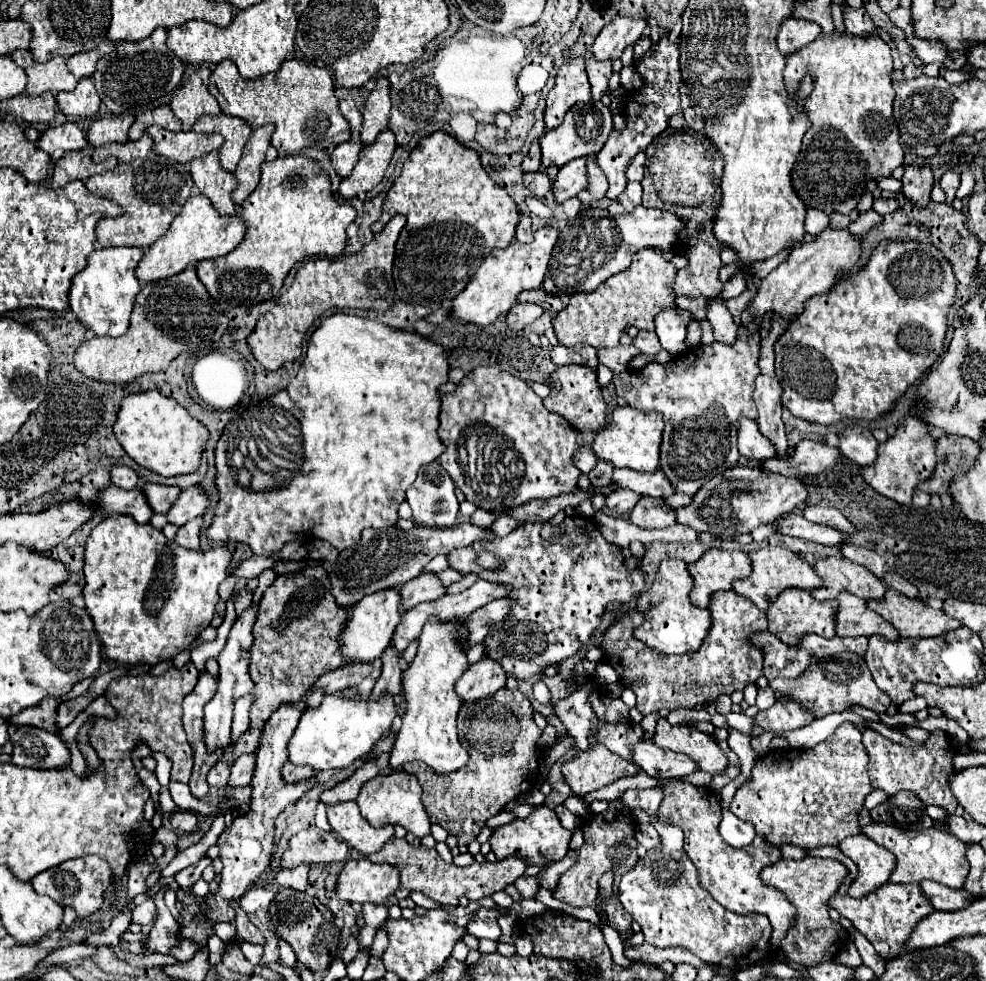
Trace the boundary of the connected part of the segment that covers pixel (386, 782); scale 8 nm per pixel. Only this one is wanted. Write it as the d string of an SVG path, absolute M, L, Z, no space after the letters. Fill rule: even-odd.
M394 771L390 775L378 775L370 781L366 781L360 789L360 795L356 799L362 817L372 827L384 827L384 825L402 825L408 833L416 837L424 837L430 833L430 819L426 815L426 809L420 801L422 797L422 787L418 779L406 771Z

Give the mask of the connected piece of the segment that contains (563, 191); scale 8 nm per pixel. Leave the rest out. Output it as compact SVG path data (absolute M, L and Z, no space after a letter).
M588 157L574 159L558 171L558 177L556 177L556 183L552 189L558 203L564 203L566 199L576 197L582 189L586 189L586 183L588 183L586 163L588 163Z

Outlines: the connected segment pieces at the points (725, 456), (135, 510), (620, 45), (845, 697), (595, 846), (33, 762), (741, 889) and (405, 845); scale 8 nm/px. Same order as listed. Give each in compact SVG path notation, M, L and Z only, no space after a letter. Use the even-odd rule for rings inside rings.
M740 327L738 341L734 345L698 345L682 353L680 357L668 361L668 363L648 363L640 371L622 371L614 375L614 387L616 393L622 395L630 407L636 409L650 409L664 415L664 433L662 433L662 449L660 449L660 469L670 479L674 491L684 495L694 495L702 483L710 481L714 475L720 475L722 471L734 467L740 459L738 447L736 447L736 431L738 431L738 419L748 417L752 421L758 421L758 413L754 407L754 379L760 373L758 367L760 359L760 335L758 331L750 331L748 327Z
M114 485L104 487L96 499L92 501L96 511L104 513L120 513L120 515L130 515L136 523L148 523L150 517L154 515L150 505L146 503L146 497L142 495L140 487L124 491Z
M618 15L612 19L612 23L608 23L600 31L600 35L590 47L590 53L598 61L606 61L606 59L616 61L628 45L634 45L642 37L644 29L646 29L644 19L632 19L632 17Z
M852 651L822 657L818 663L812 663L810 667L806 667L806 671L802 671L802 675L798 675L796 679L792 681L776 679L770 683L770 687L774 691L782 691L786 697L806 707L806 711L810 711L816 719L834 711L846 711L854 705L872 709L876 713L884 713L890 707L890 697L876 687L870 675L870 669L866 667L866 661Z
M612 803L610 809L606 813L602 813L600 817L594 817L592 823L588 823L588 829L584 831L584 845L580 847L580 855L578 855L578 863L572 865L566 873L560 875L558 887L554 889L554 897L562 903L568 903L572 907L592 907L596 911L600 911L600 915L604 915L604 921L616 929L620 935L630 935L630 923L632 917L624 911L624 907L618 901L618 881L620 877L630 871L636 861L636 839L634 839L634 831L636 831L636 819L630 815L630 809L624 807L622 803ZM612 871L614 873L614 885L612 885L612 897L608 901L598 901L600 895L600 877Z
M10 727L14 741L12 763L28 769L62 769L70 765L70 751L58 735L36 727Z
M670 781L664 787L664 809L658 811L660 819L672 825L678 825L684 831L684 849L692 863L698 867L700 873L700 883L706 887L714 899L724 905L726 909L738 913L738 915L766 915L772 923L772 943L780 947L784 941L788 929L794 925L796 919L796 909L792 903L786 899L782 891L778 891L772 885L766 885L760 879L760 871L766 865L772 865L782 859L780 847L766 843L760 835L752 841L752 845L734 849L724 839L718 835L718 823L722 819L722 807L718 801L718 795L708 789L708 787L696 787L692 783L680 783L680 781Z
M392 837L382 847L382 851L370 855L368 859L374 863L388 863L388 865L394 865L400 869L400 889L396 893L398 899L404 899L404 891L406 893L420 891L426 897L434 899L436 903L444 903L444 905L456 905L462 895L466 895L468 899L482 899L496 891L504 891L504 887L514 883L518 877L522 877L528 867L526 859L518 859L518 857L510 857L510 859L494 861L494 863L488 863L488 861L476 863L474 861L468 867L456 867L454 863L444 863L438 857L436 849L424 849L422 845L412 847L406 839L398 839L398 837Z

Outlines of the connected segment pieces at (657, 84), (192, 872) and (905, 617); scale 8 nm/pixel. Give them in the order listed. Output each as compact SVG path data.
M660 37L656 53L646 53L642 61L636 65L638 73L642 75L644 89L640 93L628 93L628 101L624 105L624 119L626 129L624 131L612 131L604 149L596 155L598 167L602 167L602 173L608 179L608 191L606 199L616 199L626 189L626 165L628 161L646 149L654 137L658 137L666 127L668 119L680 109L680 63L678 63L678 43L670 43L668 37Z
M202 857L196 865L190 865L190 867L182 869L182 871L178 871L178 873L174 875L174 879L176 879L176 883L178 883L180 887L192 887L192 885L202 877L202 871L204 871L208 865L212 865L212 859L210 859L210 857Z
M894 589L886 591L884 601L868 601L868 607L890 621L902 637L936 637L962 627L944 611L928 607L920 599L910 599Z

